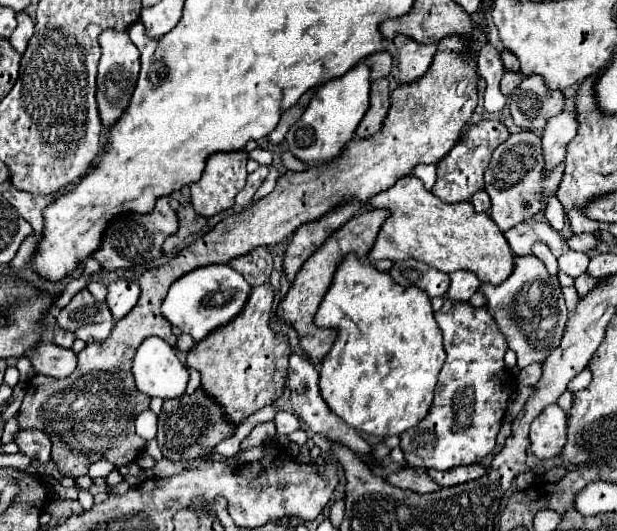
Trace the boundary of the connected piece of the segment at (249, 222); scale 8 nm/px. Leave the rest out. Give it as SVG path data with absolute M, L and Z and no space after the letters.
M482 25L482 27L474 27L474 33L470 37L464 37L464 35L444 37L438 43L438 51L434 55L428 75L424 75L416 83L400 85L392 93L392 107L390 107L384 127L378 135L364 139L364 141L354 139L352 143L348 143L348 147L344 147L344 155L340 155L340 159L336 159L336 163L312 165L302 173L288 171L282 177L278 177L276 189L270 195L256 201L252 207L244 209L242 213L226 217L212 231L208 231L204 237L196 239L190 247L182 249L168 263L146 271L138 279L142 293L140 293L136 307L112 327L112 333L104 343L88 343L86 349L82 353L78 353L78 367L72 375L68 375L66 379L52 379L52 377L36 375L30 379L24 403L20 407L20 427L36 427L36 429L48 431L48 435L52 439L52 461L58 463L58 467L62 469L62 475L68 475L68 477L86 475L88 465L92 465L94 461L100 461L100 459L108 459L116 467L128 465L128 463L136 461L136 457L144 451L146 441L134 433L134 421L136 421L136 415L140 415L144 409L148 409L150 397L140 393L134 385L132 355L136 353L136 347L150 335L162 337L168 345L176 345L172 327L160 313L160 305L166 299L166 293L176 279L180 279L182 275L186 275L198 267L204 267L204 265L228 263L230 259L248 255L256 247L282 243L282 241L290 239L292 233L300 225L322 217L324 213L332 211L338 203L342 203L346 199L358 199L358 201L366 203L370 197L392 187L400 177L410 175L416 165L438 163L458 143L460 133L468 125L468 121L476 109L476 103L478 103L476 87L478 87L480 77L478 77L478 67L476 67L476 55L480 51L480 47L484 47L484 43L488 43L486 33L488 33L488 29L486 29L486 25Z

